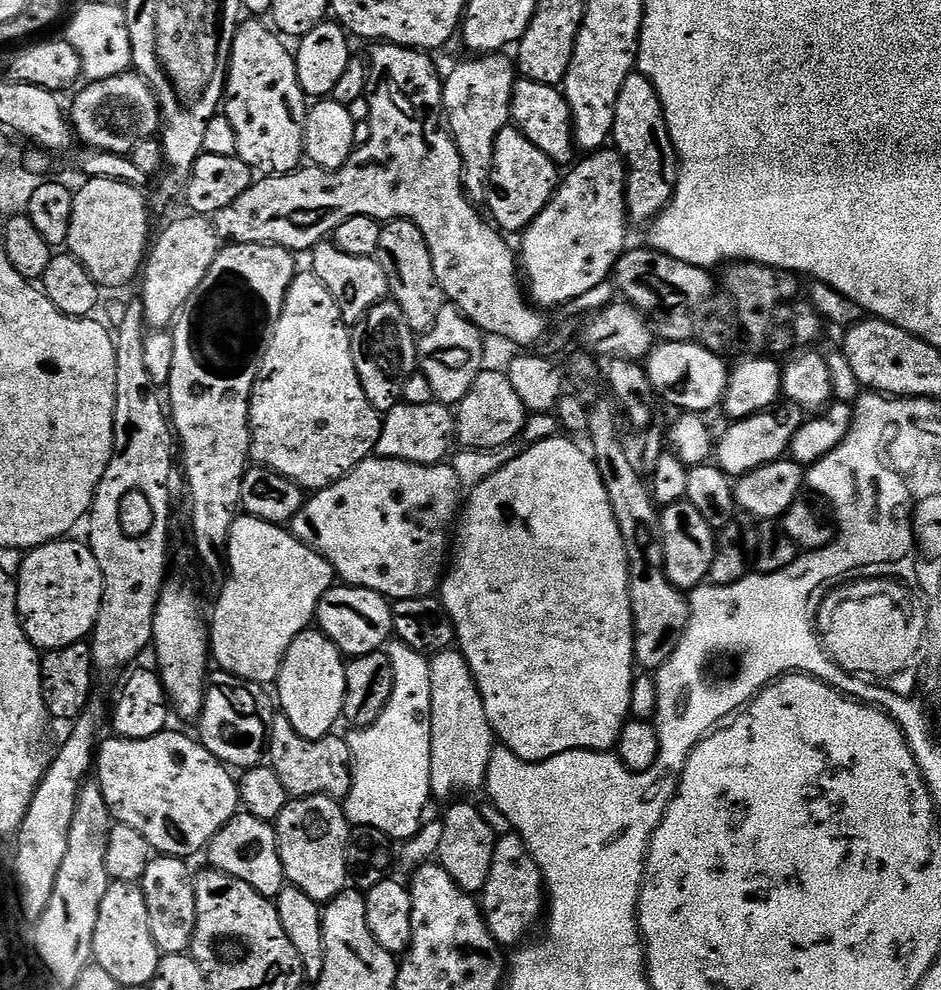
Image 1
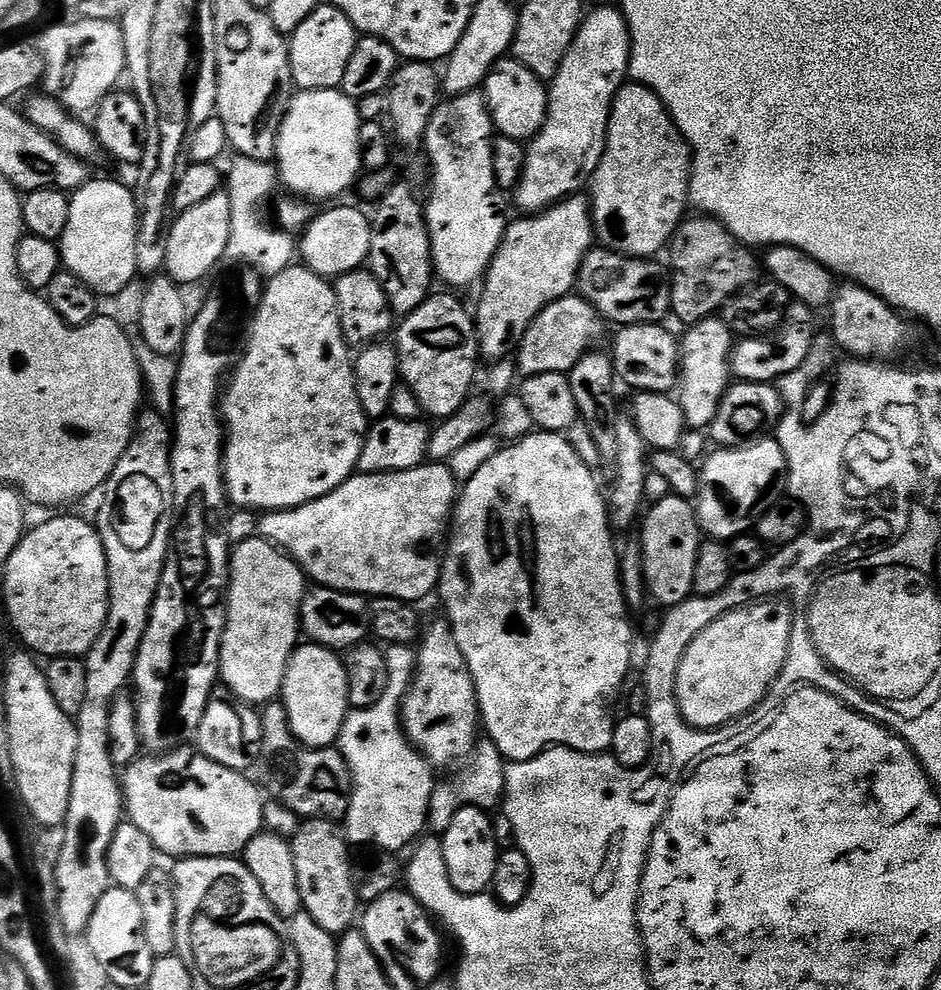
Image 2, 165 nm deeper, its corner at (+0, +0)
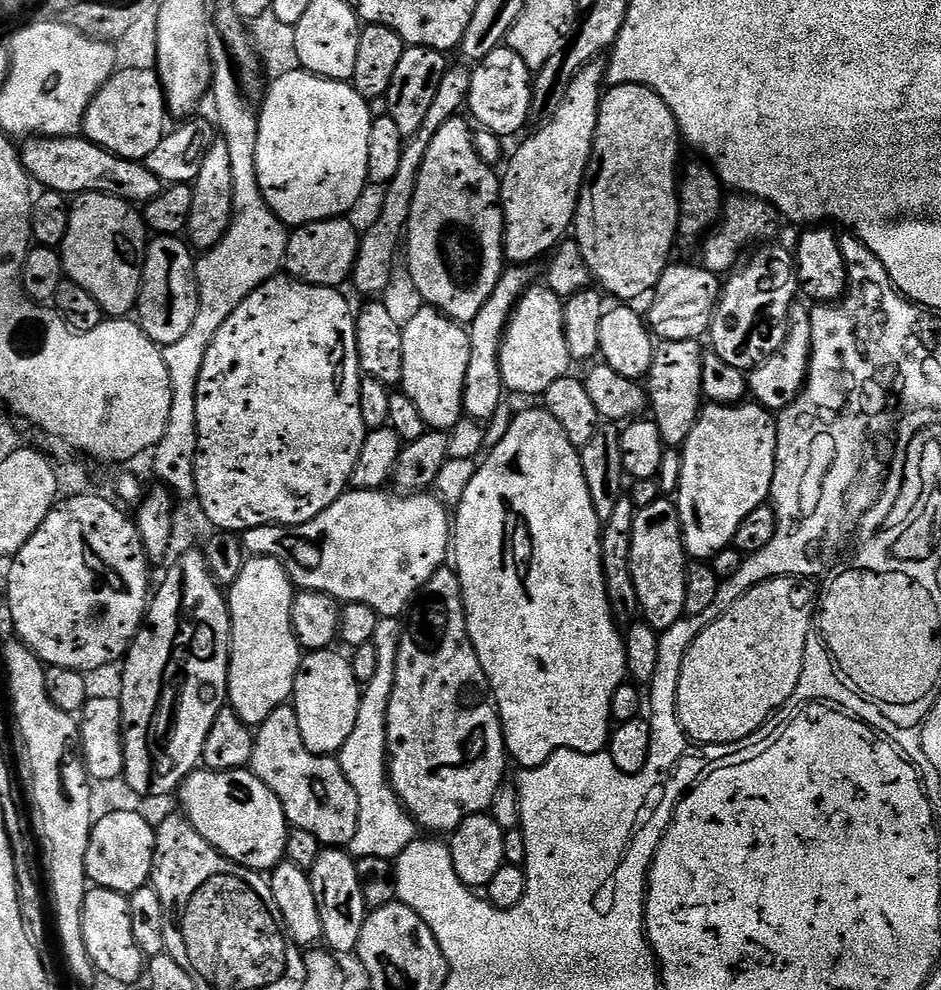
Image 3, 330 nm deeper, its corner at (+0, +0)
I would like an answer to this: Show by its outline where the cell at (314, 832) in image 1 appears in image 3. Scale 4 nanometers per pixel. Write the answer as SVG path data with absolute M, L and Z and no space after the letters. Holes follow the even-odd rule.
M328 848L321 851L320 857L310 869L310 875L312 893L318 902L318 914L322 918L323 943L336 954L355 953L366 915L362 886L358 882L356 860L347 851Z

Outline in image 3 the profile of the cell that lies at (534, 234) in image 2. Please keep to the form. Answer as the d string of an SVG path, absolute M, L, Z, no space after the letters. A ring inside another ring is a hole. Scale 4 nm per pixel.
M522 266L505 269L500 276L498 286L490 294L486 304L480 309L476 318L468 325L470 338L470 365L467 366L466 386L463 392L464 413L479 422L488 422L497 408L504 402L506 389L500 370L500 348L508 319L517 301L524 294L528 281L528 270Z

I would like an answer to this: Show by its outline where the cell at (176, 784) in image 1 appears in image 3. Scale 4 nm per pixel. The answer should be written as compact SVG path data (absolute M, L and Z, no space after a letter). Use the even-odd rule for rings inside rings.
M195 770L189 773L178 789L178 797L183 815L188 821L214 846L220 853L240 864L261 874L271 873L285 859L290 825L282 810L282 802L262 783L259 776L251 770L233 770L231 772L213 772L211 770Z

